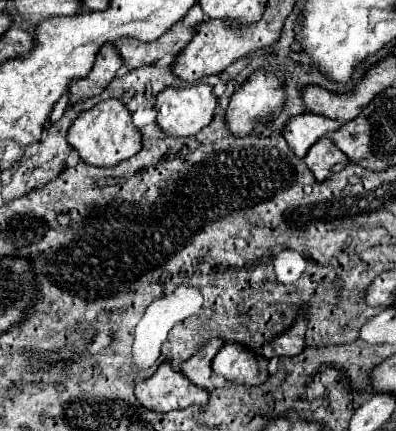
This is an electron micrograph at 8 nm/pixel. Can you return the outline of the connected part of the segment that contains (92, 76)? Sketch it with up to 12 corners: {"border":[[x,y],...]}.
{"border":[[113,44],[99,50],[87,78],[71,82],[69,106],[101,94],[121,64]]}

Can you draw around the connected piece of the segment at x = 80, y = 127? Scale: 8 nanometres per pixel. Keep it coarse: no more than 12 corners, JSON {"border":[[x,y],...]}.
{"border":[[123,102],[79,114],[67,142],[85,164],[111,168],[141,150]]}

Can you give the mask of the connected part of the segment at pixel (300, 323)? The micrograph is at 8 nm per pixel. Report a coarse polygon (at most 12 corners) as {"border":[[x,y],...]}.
{"border":[[307,318],[261,348],[263,358],[291,358],[305,348]]}

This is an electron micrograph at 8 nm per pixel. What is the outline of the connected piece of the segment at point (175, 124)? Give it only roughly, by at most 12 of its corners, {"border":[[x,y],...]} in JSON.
{"border":[[209,84],[167,88],[157,124],[167,136],[195,136],[215,114]]}

